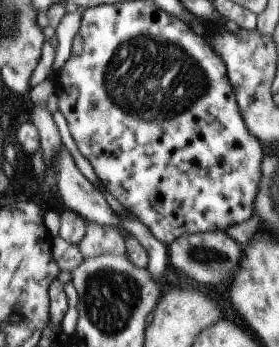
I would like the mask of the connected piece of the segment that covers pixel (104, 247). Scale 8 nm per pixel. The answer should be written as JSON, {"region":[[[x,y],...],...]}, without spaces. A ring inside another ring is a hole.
{"region":[[[88,223],[86,236],[80,242],[79,248],[86,259],[105,254],[127,255],[124,231],[118,226]]]}

